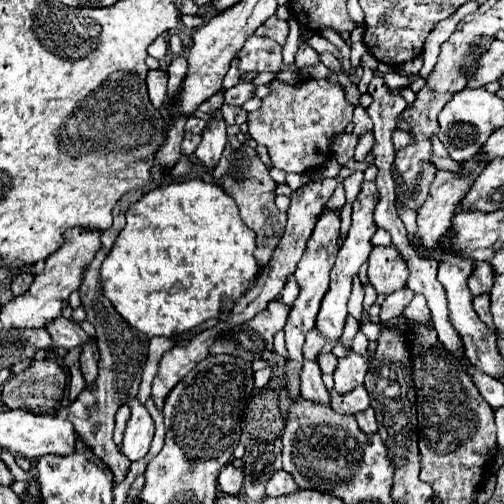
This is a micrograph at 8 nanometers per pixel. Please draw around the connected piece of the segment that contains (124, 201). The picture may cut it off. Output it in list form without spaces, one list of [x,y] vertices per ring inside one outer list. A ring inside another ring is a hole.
[[[184,116],[174,118],[174,124],[168,130],[168,140],[162,146],[162,152],[158,152],[158,156],[154,156],[154,168],[150,168],[152,180],[150,184],[146,184],[146,188],[138,188],[138,190],[130,190],[126,196],[122,196],[120,202],[114,206],[114,224],[112,228],[102,232],[102,250],[96,254],[94,262],[90,264],[86,278],[80,286],[80,298],[82,298],[82,306],[86,310],[86,320],[96,328],[96,342],[98,342],[98,350],[100,350],[100,362],[98,362],[98,376],[94,384],[88,384],[86,390],[80,392],[80,396],[76,398],[76,402],[70,404],[70,422],[74,424],[76,432],[80,434],[82,442],[112,470],[114,474],[114,484],[120,484],[128,470],[130,470],[130,462],[118,452],[118,446],[112,440],[112,432],[114,432],[114,416],[118,412],[118,408],[122,404],[126,404],[128,396],[136,396],[138,386],[140,386],[140,378],[142,378],[142,368],[146,364],[148,358],[148,338],[142,336],[140,332],[136,332],[134,328],[130,328],[130,324],[126,324],[126,320],[122,320],[118,316],[118,312],[114,310],[114,306],[110,304],[110,300],[106,300],[102,296],[102,280],[100,280],[100,264],[106,258],[106,254],[110,252],[118,232],[124,228],[126,224],[126,212],[134,201],[138,201],[144,192],[150,192],[152,188],[158,188],[164,182],[164,176],[170,172],[170,168],[174,168],[182,156],[180,152],[180,144],[184,138]]]

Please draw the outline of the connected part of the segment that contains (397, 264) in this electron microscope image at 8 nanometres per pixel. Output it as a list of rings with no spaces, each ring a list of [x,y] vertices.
[[[374,246],[368,260],[368,278],[378,294],[392,294],[406,286],[408,268],[396,246]]]

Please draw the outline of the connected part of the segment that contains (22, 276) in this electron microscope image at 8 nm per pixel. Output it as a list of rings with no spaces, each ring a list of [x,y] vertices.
[[[20,272],[20,274],[16,274],[14,280],[12,280],[12,292],[14,292],[14,296],[24,294],[24,292],[30,288],[32,280],[34,280],[34,274],[28,274],[28,272]]]

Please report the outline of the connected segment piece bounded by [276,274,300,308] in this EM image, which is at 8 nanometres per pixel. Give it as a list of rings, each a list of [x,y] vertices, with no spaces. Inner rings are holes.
[[[290,274],[290,276],[286,278],[284,290],[282,290],[282,292],[276,296],[276,300],[280,300],[282,304],[286,304],[288,308],[292,308],[294,300],[298,298],[298,292],[300,292],[300,288],[298,288],[298,282],[296,282],[296,278]]]

